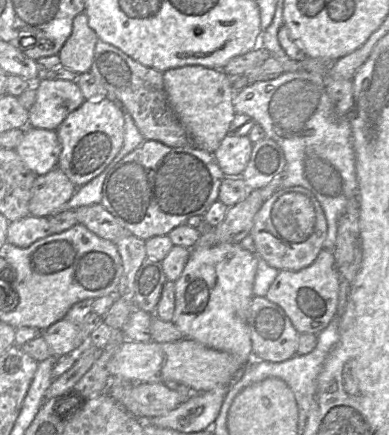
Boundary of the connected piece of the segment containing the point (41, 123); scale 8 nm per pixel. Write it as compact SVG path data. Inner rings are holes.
M38 79L33 85L37 95L29 109L28 126L34 128L56 130L63 120L85 101L76 82Z

